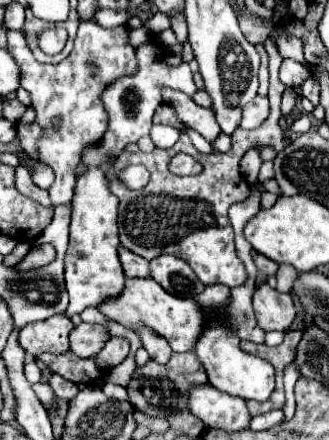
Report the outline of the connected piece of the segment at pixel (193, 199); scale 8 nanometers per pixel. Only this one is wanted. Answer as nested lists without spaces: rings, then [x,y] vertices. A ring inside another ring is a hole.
[[[270,37],[264,41],[264,47],[266,47],[268,57],[270,57],[270,93],[268,93],[270,117],[266,119],[266,123],[262,127],[252,129],[252,131],[238,127],[236,133],[232,133],[230,151],[228,153],[210,153],[210,155],[198,153],[196,147],[192,145],[190,137],[182,133],[178,143],[170,149],[156,147],[150,153],[122,151],[118,155],[116,163],[106,173],[108,187],[110,187],[112,195],[116,195],[120,201],[118,227],[120,227],[122,247],[126,247],[128,251],[132,251],[148,261],[158,257],[158,255],[164,255],[164,253],[176,255],[176,257],[184,259],[194,269],[194,273],[198,275],[198,279],[206,287],[218,283],[218,285],[226,285],[232,289],[232,287],[244,285],[248,279],[244,263],[236,255],[234,233],[232,233],[232,225],[228,221],[230,205],[246,201],[250,197],[250,185],[248,185],[246,177],[240,173],[242,155],[248,149],[268,147],[268,141],[270,141],[272,149],[276,149],[276,151],[284,149],[282,129],[278,127],[280,101],[282,101],[282,93],[286,89],[286,85],[278,79],[278,69],[280,69],[282,57],[280,57],[280,53]],[[178,153],[192,155],[202,165],[202,173],[192,175],[192,177],[178,177],[178,175],[170,173],[168,163]],[[132,163],[140,163],[152,173],[150,183],[140,191],[130,191],[116,179],[118,171],[132,165]]]

